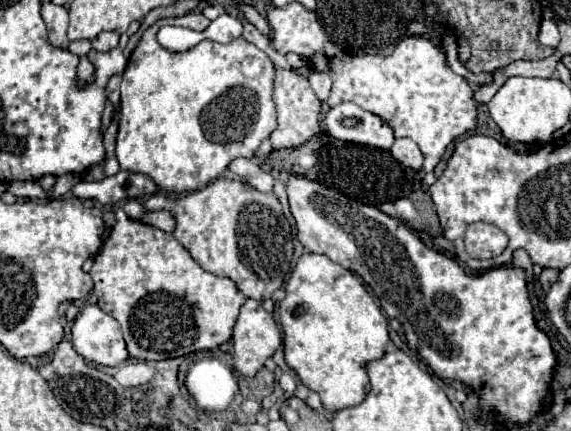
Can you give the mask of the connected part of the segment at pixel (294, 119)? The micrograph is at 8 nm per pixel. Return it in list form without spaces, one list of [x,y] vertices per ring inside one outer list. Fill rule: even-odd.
[[[277,69],[275,87],[273,87],[273,101],[277,105],[277,121],[279,121],[277,129],[270,136],[273,149],[287,149],[287,147],[301,145],[317,133],[321,101],[315,97],[315,93],[305,77],[299,77],[295,71]]]

